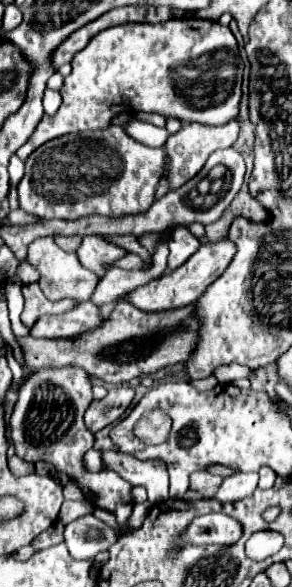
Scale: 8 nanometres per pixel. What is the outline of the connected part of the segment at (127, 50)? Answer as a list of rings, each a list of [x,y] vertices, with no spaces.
[[[198,17],[170,19],[166,23],[126,23],[110,27],[96,37],[72,59],[72,73],[64,79],[60,89],[62,105],[56,115],[44,115],[38,123],[32,137],[16,151],[20,159],[28,159],[32,151],[44,145],[50,139],[56,139],[64,133],[96,131],[106,129],[118,113],[160,113],[164,117],[176,117],[182,123],[196,121],[204,125],[228,123],[238,115],[242,99],[242,57],[238,41],[232,35],[230,27],[224,27],[216,21],[206,21]]]

